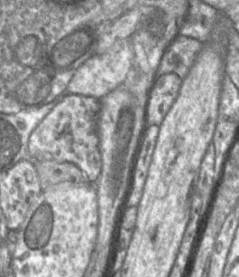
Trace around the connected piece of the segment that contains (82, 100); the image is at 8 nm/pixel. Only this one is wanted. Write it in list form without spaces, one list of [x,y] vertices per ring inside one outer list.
[[[72,94],[62,99],[31,132],[28,140],[28,159],[54,160],[76,165],[89,182],[95,182],[101,173],[101,155],[98,146],[97,116],[100,100],[91,96]]]

